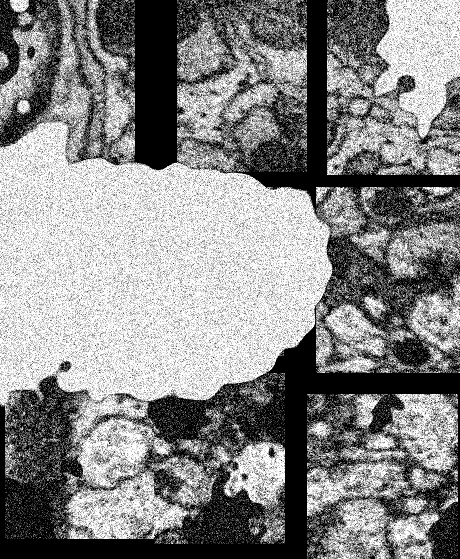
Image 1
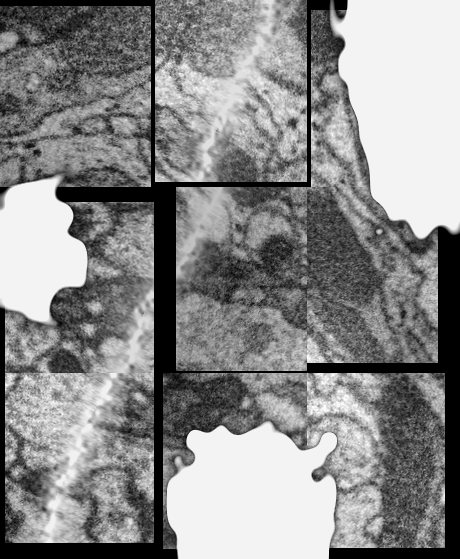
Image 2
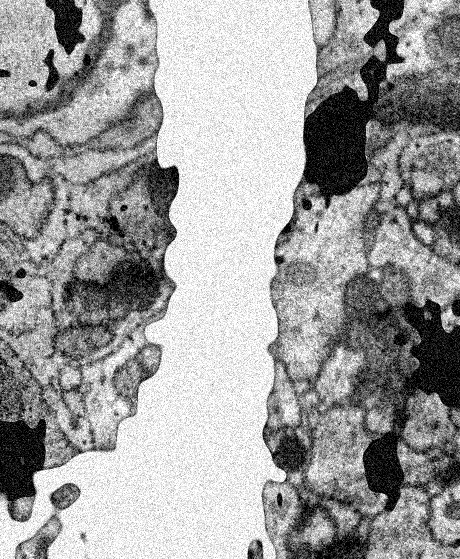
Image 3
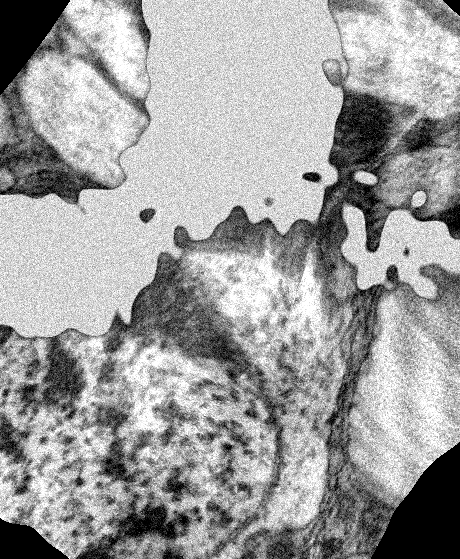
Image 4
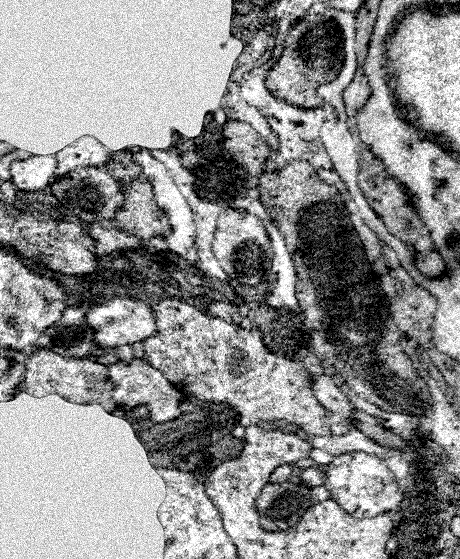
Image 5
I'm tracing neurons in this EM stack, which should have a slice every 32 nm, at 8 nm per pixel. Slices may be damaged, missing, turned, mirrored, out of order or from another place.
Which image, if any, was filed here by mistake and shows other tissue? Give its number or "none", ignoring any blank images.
4

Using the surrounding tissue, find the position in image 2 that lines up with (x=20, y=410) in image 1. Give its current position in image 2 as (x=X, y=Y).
(x=429, y=413)

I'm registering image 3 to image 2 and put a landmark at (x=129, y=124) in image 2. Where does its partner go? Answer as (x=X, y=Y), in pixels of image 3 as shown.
(x=67, y=375)

